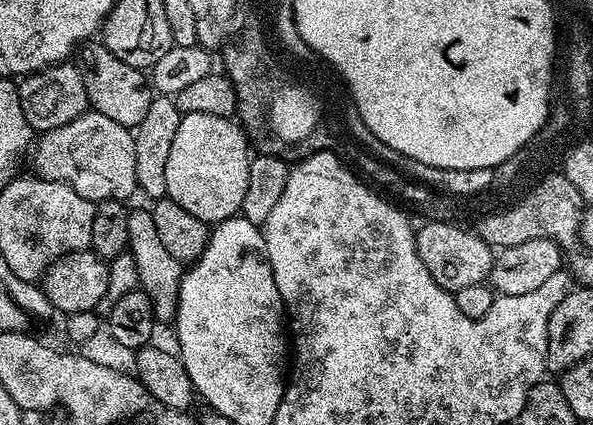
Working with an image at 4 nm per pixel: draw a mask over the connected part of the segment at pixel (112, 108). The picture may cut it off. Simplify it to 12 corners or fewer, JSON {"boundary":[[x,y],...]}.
{"boundary":[[102,42],[78,49],[87,103],[132,130],[153,89]]}

